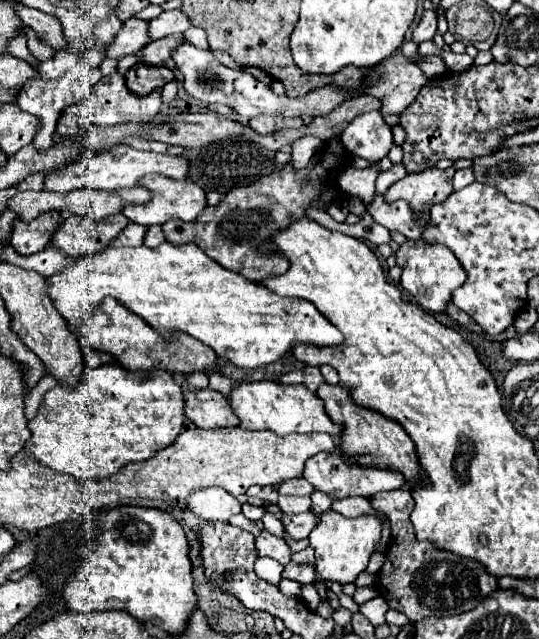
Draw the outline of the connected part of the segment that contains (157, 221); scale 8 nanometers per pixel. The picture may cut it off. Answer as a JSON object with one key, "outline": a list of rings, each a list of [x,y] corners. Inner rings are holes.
{"outline":[[[153,173],[141,179],[141,185],[153,191],[153,197],[147,205],[129,205],[125,207],[123,215],[133,221],[133,223],[141,223],[141,225],[163,225],[169,219],[181,219],[181,221],[193,221],[199,217],[199,213],[207,207],[207,199],[205,199],[205,191],[191,183],[191,181],[177,181],[177,179],[169,179],[165,175]]]}

